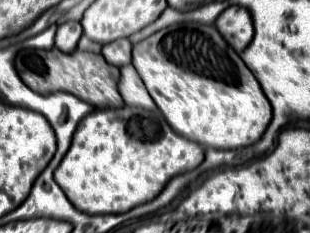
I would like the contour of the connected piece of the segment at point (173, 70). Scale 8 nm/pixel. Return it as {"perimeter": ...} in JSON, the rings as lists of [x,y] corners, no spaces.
{"perimeter":[[[179,23],[153,33],[151,37],[133,45],[133,67],[171,129],[195,143],[201,143],[203,147],[239,149],[253,145],[271,123],[271,103],[261,91],[261,85],[235,49],[229,47],[219,35],[215,25]]]}

